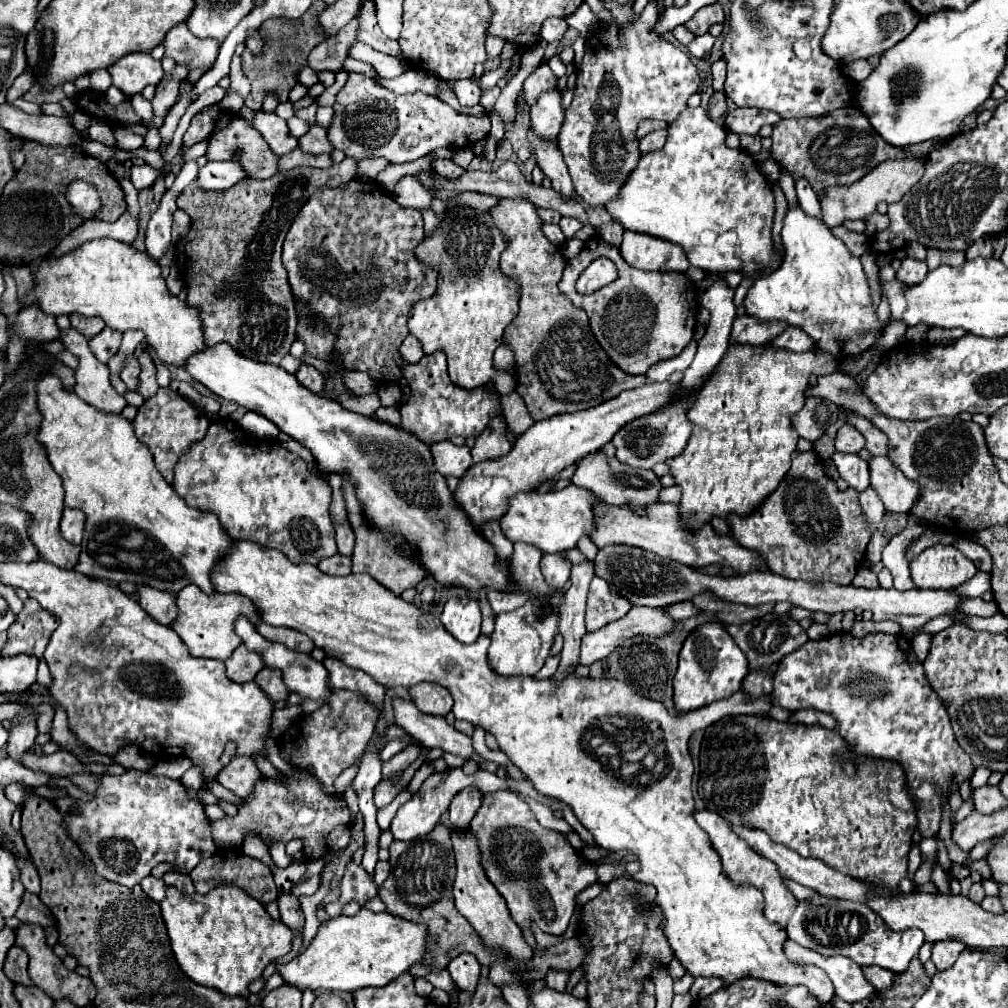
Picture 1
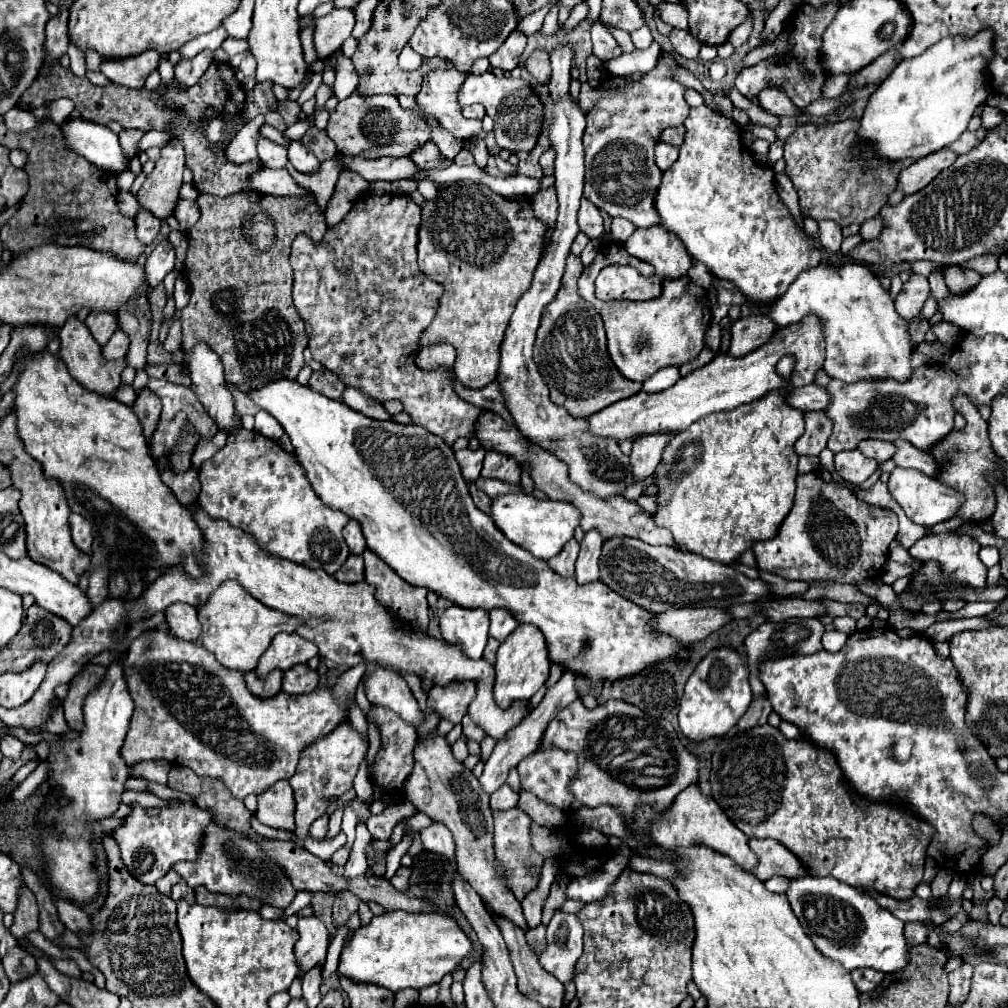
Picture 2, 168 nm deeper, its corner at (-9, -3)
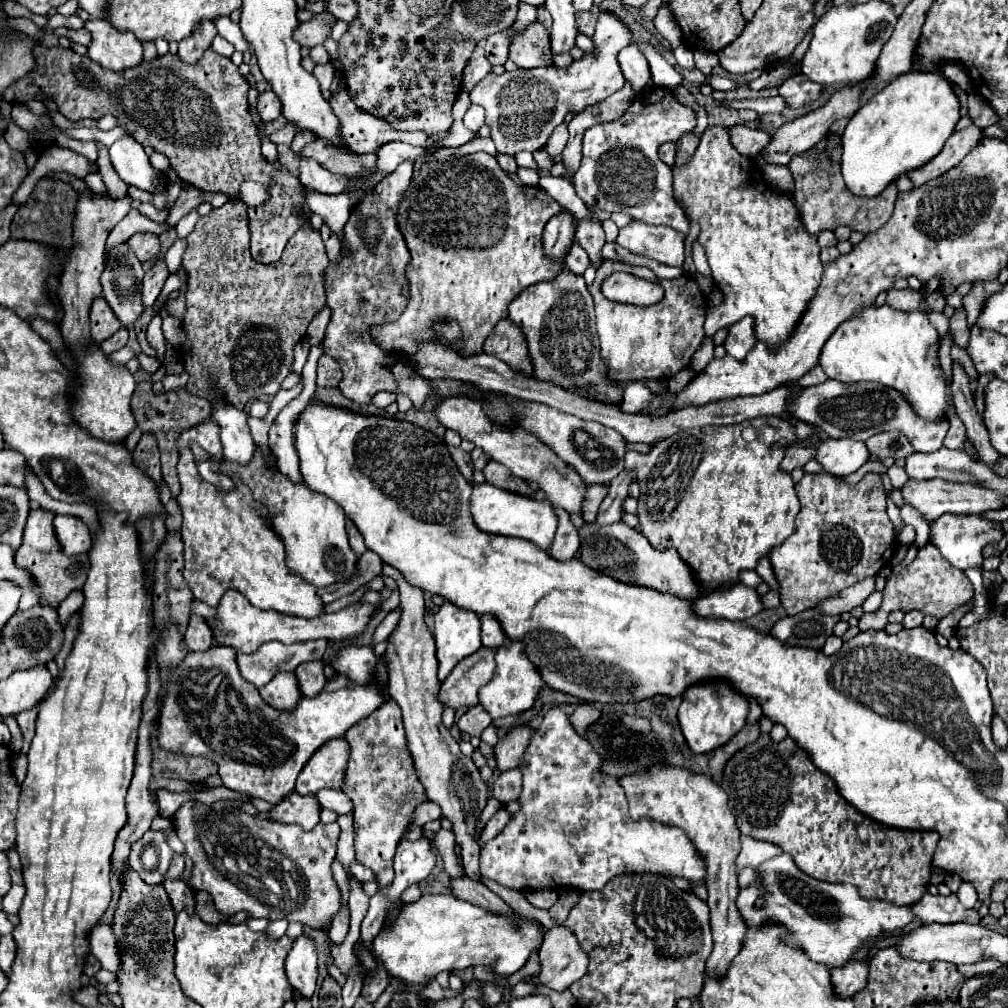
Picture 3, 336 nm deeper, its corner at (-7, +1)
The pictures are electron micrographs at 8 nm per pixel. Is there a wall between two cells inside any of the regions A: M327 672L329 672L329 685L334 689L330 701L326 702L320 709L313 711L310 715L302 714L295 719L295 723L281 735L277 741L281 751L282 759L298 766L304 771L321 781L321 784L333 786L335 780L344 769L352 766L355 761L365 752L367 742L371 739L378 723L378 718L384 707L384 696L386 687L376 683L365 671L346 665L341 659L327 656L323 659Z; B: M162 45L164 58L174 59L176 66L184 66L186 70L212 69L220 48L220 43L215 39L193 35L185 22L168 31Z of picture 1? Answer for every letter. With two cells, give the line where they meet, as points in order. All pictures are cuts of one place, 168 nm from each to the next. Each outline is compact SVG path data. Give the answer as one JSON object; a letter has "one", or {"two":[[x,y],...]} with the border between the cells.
{"A":{"two":[[334,690],[337,688],[356,690],[364,694],[381,711]]},"B":"one"}

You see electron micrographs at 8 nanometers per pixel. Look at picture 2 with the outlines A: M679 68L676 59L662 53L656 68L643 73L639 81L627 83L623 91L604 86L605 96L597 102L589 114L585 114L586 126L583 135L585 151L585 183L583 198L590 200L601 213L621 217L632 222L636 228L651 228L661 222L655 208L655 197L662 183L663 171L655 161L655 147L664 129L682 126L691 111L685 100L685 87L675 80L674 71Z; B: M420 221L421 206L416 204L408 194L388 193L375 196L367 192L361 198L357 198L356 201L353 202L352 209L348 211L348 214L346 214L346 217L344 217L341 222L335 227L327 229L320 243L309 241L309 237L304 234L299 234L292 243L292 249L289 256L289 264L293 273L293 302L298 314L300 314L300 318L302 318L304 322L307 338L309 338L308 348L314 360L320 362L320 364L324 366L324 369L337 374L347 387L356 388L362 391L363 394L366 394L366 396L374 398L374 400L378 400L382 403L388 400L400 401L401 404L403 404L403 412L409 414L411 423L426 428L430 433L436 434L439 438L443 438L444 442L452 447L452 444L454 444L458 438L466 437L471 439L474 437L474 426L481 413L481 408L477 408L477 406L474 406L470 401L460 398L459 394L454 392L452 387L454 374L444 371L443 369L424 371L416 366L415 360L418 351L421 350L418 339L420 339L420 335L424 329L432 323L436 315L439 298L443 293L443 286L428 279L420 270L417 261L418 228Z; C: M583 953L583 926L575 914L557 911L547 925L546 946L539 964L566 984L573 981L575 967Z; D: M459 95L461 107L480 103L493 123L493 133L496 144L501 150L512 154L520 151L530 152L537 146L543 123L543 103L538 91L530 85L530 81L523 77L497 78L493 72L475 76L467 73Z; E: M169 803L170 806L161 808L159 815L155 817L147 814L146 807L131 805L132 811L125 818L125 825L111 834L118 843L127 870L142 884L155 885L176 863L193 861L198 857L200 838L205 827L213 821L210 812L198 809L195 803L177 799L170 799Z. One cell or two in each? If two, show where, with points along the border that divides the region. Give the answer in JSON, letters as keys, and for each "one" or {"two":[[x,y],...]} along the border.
{"A":"one","B":"one","C":"one","D":"one","E":"one"}

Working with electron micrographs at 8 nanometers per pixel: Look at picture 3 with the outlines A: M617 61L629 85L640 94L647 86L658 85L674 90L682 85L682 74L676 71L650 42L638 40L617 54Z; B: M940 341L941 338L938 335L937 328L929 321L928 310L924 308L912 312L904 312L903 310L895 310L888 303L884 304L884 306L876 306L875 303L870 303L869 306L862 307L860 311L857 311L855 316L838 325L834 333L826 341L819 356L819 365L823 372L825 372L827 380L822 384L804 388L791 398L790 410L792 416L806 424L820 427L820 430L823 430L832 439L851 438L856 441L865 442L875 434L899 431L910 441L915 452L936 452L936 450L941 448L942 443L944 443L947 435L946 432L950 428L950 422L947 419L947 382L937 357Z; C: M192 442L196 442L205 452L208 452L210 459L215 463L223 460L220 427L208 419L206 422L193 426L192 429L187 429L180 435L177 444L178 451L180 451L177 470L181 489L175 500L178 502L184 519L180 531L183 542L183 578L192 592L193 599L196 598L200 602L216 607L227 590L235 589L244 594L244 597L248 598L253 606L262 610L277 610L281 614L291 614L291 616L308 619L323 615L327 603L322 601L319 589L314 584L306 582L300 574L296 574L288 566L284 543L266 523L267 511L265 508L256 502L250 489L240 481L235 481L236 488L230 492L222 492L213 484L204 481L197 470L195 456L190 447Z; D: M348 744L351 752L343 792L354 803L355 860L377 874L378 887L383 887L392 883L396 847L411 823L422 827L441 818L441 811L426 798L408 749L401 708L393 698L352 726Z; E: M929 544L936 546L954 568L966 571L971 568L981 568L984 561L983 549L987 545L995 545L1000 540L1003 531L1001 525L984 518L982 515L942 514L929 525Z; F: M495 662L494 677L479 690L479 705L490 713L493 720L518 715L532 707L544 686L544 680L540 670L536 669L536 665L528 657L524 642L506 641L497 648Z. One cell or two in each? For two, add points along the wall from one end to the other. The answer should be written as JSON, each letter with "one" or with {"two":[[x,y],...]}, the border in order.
{"A":{"two":[[636,44],[647,61],[650,81],[652,83]]},"B":{"two":[[827,379],[843,383],[877,381],[896,389],[915,413],[925,420],[946,417]]},"C":"one","D":{"two":[[426,798],[413,810],[413,822]]},"E":"one","F":"one"}

